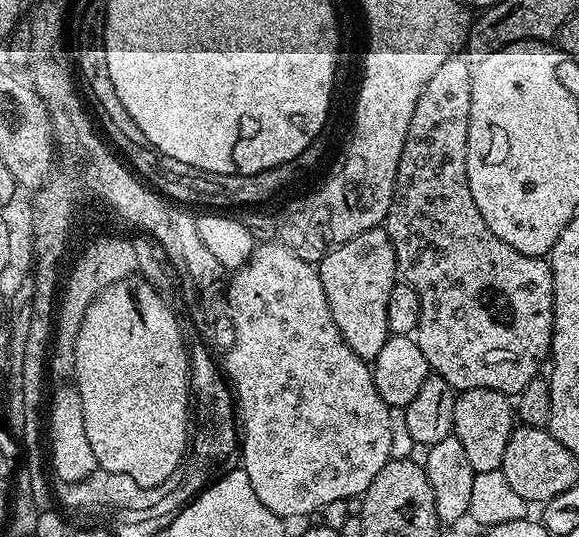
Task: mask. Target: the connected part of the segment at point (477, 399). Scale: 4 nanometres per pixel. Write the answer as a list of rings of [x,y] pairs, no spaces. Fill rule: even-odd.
[[[486,387],[457,392],[452,432],[458,443],[462,443],[462,448],[466,450],[466,459],[476,474],[499,469],[506,455],[506,443],[510,443],[513,428],[514,405],[509,394]]]

